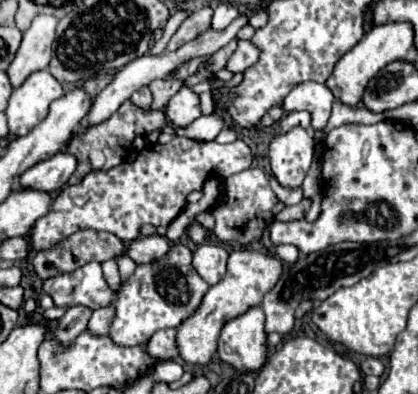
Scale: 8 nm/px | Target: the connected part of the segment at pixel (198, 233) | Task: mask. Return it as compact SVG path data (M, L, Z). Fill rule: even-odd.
M192 222L192 224L188 226L186 234L188 234L188 238L190 238L194 244L202 244L202 242L206 242L206 228L200 226L198 222Z

